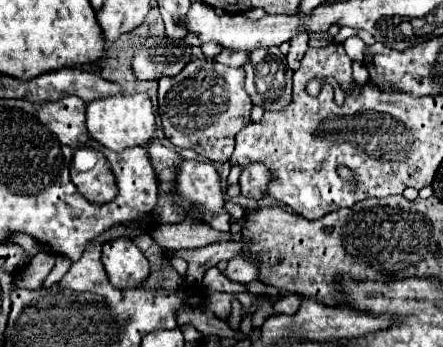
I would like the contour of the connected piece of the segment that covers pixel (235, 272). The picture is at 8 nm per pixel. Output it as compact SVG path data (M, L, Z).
M233 257L223 275L235 283L251 283L257 279L257 263L249 257Z

